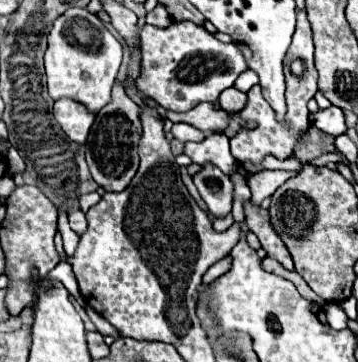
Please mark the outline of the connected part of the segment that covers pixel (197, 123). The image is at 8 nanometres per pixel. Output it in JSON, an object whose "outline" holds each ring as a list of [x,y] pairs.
{"outline":[[[201,103],[193,111],[187,111],[187,113],[167,111],[166,116],[173,123],[189,123],[207,135],[221,131],[221,127],[225,127],[229,119],[229,113],[225,113],[223,109],[215,109],[209,103]]]}

